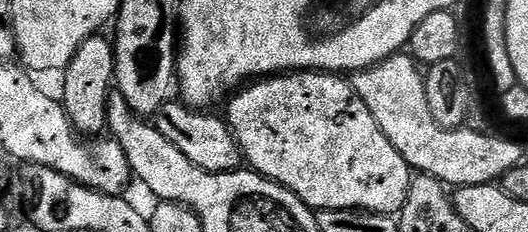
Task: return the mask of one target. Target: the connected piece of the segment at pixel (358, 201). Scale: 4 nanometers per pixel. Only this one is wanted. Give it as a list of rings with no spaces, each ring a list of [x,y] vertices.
[[[296,71],[273,77],[263,77],[243,86],[229,100],[229,103],[230,108],[224,112],[224,115],[230,124],[230,130],[238,138],[238,146],[242,149],[245,162],[265,179],[271,179],[274,183],[279,183],[281,187],[288,188],[296,197],[303,199],[307,207],[315,212],[375,211],[381,215],[394,215],[401,212],[404,201],[408,197],[412,169],[404,161],[404,157],[400,157],[400,153],[394,148],[392,141],[388,141],[388,137],[382,132],[380,125],[376,125],[376,117],[372,117],[372,113],[368,113],[368,105],[364,105],[364,101],[360,101],[360,97],[354,92],[354,84],[349,78],[325,71]]]

